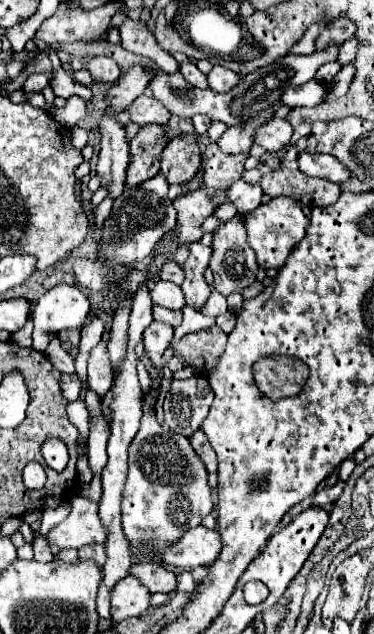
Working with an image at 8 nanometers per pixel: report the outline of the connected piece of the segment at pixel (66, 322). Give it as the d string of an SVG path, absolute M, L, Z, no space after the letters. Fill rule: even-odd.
M59 283L47 291L33 307L33 349L45 353L53 333L63 329L77 329L85 323L91 309L87 295L75 287Z

